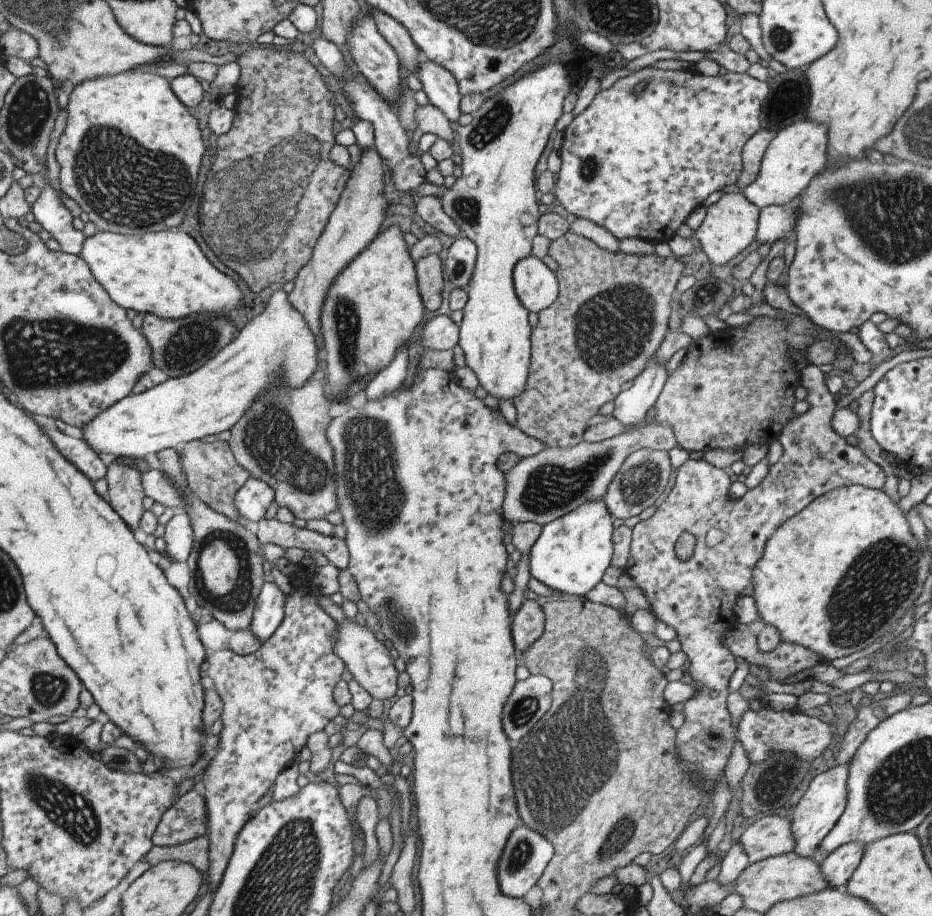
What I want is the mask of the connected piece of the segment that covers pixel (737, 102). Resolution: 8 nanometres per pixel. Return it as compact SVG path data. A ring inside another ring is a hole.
M646 67L633 74L627 74L623 78L615 80L609 88L600 90L595 94L591 104L575 116L571 123L566 127L563 135L563 144L558 150L561 168L557 172L557 182L555 182L555 202L558 202L569 214L583 220L589 220L601 228L605 228L617 241L635 237L649 243L666 242L676 237L678 227L686 222L689 214L702 205L703 201L711 193L725 192L733 188L739 172L741 172L741 152L747 138L751 138L759 127L759 114L761 105L769 92L767 80L759 82L751 78L746 73L726 73L717 76L703 76L694 70L657 70ZM639 82L646 82L645 88L641 92L635 92L633 88Z

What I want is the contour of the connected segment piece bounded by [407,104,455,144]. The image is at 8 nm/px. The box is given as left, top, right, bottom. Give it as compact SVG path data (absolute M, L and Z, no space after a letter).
M431 104L415 108L415 130L407 138L419 144L419 137L425 133L431 133L438 138L444 139L449 144L454 142L455 132L450 128L450 122Z

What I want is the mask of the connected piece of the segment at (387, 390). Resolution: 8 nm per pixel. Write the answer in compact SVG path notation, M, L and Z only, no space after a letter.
M407 348L396 350L393 360L367 384L364 393L367 400L379 400L389 396L393 390L402 385L408 365Z

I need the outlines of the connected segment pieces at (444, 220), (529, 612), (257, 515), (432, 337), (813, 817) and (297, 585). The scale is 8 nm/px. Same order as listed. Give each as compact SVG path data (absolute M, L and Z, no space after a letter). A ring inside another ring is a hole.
M422 196L415 201L415 214L427 223L429 230L439 231L452 238L461 237L459 228L455 226L453 220L450 220L443 212L441 204L433 196Z
M524 600L511 620L511 636L517 652L525 652L543 632L544 615L537 600Z
M249 476L235 492L233 506L241 522L258 522L264 517L267 506L273 502L271 486Z
M435 314L419 330L419 344L426 350L449 350L457 345L458 326L450 318Z
M849 763L835 764L821 774L817 774L812 778L805 789L803 796L793 814L791 814L791 834L795 840L792 852L801 858L816 857L817 848L821 844L821 840L831 830L831 826L835 824L837 818L841 815L847 802L847 770L849 770Z
M286 566L287 570L285 571L287 576L291 580L293 587L293 592L291 594L285 595L285 608L283 608L283 620L277 629L259 646L259 649L256 652L251 654L239 655L231 650L217 651L214 654L211 654L207 657L207 662L209 662L209 668L207 668L207 674L211 676L214 682L214 689L221 700L221 731L217 735L218 742L215 747L215 752L213 752L213 757L210 758L205 766L201 778L199 780L199 786L203 792L203 800L205 800L205 816L207 816L207 842L209 842L209 852L207 852L207 858L209 858L209 864L207 864L207 888L208 890L216 890L217 883L220 881L223 870L231 858L233 852L233 846L235 846L235 838L239 834L239 830L243 828L243 824L257 812L257 801L267 792L269 786L273 785L275 778L296 758L296 755L300 749L305 745L307 738L310 734L314 734L320 731L323 731L325 726L330 720L335 718L339 714L339 706L335 704L333 700L333 690L335 684L339 682L345 666L343 662L333 654L333 644L335 644L335 623L334 621L321 609L321 606L317 604L317 598L319 598L319 591L316 591L312 586L311 570L301 569L300 566Z

